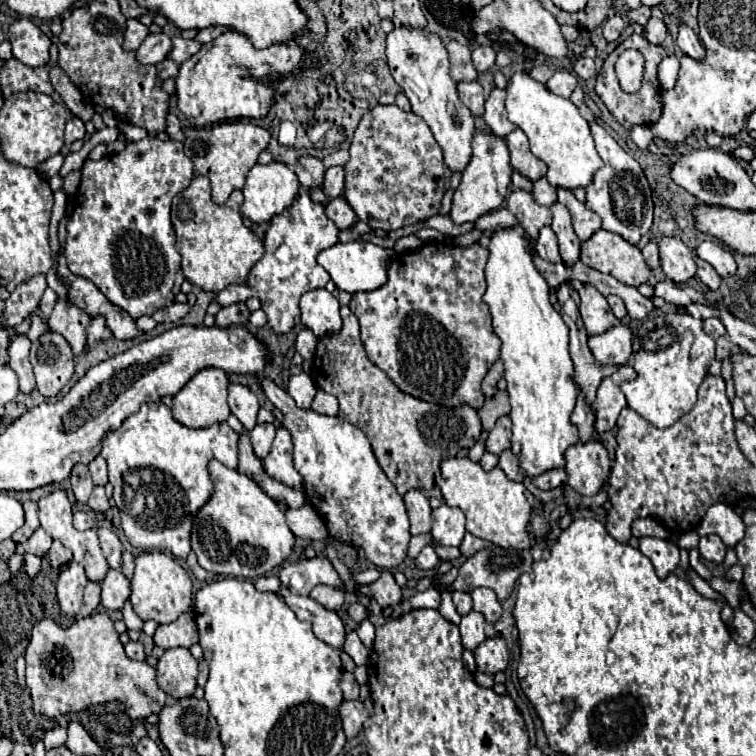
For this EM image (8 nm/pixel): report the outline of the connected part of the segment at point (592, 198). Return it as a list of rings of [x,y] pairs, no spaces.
[[[590,118],[588,124],[594,134],[596,150],[598,150],[600,158],[604,160],[604,168],[600,168],[594,174],[594,180],[584,188],[586,190],[584,206],[602,218],[604,230],[620,234],[624,240],[638,244],[638,240],[648,234],[652,220],[654,220],[654,204],[652,204],[650,184],[642,172],[640,164],[626,150],[622,150],[618,146],[618,142],[594,118]]]

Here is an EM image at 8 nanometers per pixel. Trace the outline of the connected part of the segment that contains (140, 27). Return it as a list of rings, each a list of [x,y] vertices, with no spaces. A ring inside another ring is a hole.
[[[130,18],[128,20],[128,28],[126,28],[126,34],[124,34],[124,50],[138,50],[142,40],[150,34],[148,26],[144,26],[140,20],[136,18]]]

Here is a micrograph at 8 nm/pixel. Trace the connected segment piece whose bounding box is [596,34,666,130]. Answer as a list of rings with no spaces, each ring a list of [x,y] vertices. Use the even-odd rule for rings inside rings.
[[[632,34],[630,38],[626,38],[626,40],[606,58],[604,68],[602,68],[602,72],[598,74],[598,78],[596,78],[596,94],[602,98],[602,102],[608,106],[608,110],[616,116],[616,120],[618,120],[626,130],[630,130],[630,128],[636,126],[636,124],[652,126],[652,124],[656,124],[658,118],[662,116],[662,102],[660,102],[660,84],[657,77],[657,68],[660,62],[664,60],[664,56],[666,56],[666,52],[664,52],[662,46],[650,44],[644,36]],[[628,48],[636,48],[638,52],[642,52],[642,56],[645,60],[643,84],[640,90],[634,92],[634,94],[628,94],[628,92],[624,92],[624,90],[620,88],[618,78],[616,78],[616,72],[614,72],[614,62],[616,62],[616,58],[618,58],[624,50],[628,50]]]

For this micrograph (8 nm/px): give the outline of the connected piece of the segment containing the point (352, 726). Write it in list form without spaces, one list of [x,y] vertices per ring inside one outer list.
[[[344,700],[340,704],[340,718],[342,718],[346,738],[354,738],[362,730],[366,716],[368,716],[368,710],[360,700],[352,700],[352,702]]]

